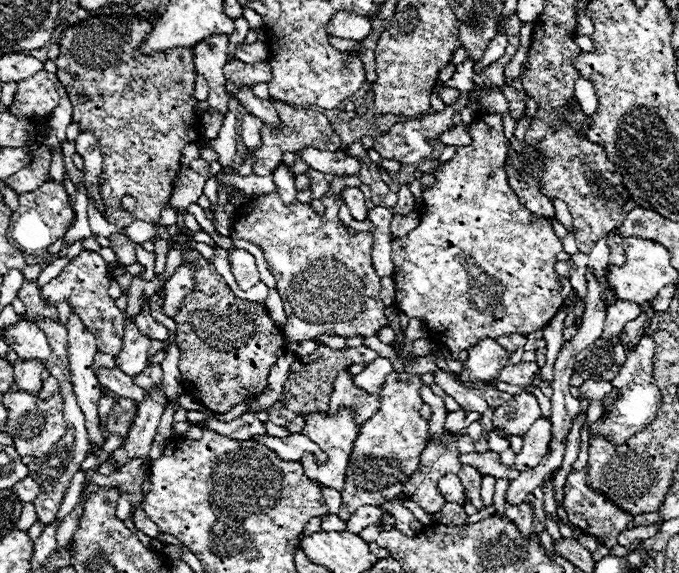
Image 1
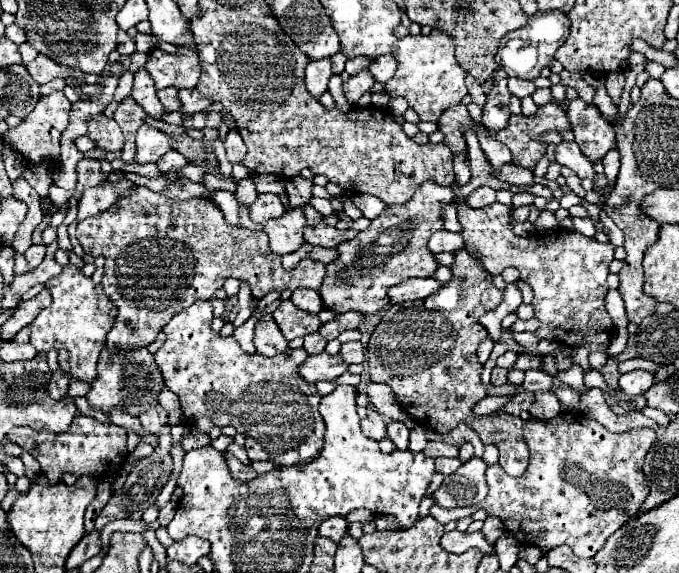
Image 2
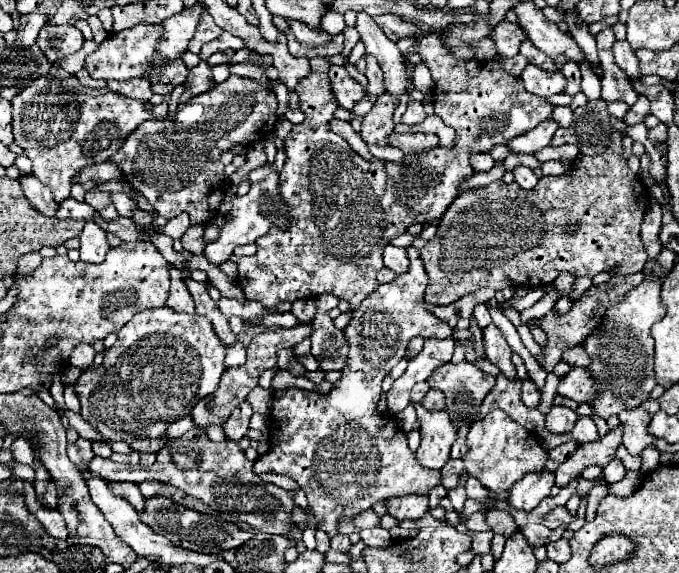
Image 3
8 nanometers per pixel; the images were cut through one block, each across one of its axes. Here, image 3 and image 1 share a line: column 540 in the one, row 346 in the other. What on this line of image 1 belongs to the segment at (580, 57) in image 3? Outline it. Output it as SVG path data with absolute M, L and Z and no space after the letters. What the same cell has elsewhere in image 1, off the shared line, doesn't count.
M20 320L14 326L2 328L2 334L4 334L6 344L16 350L20 360L46 362L46 358L52 354L46 334L36 324Z

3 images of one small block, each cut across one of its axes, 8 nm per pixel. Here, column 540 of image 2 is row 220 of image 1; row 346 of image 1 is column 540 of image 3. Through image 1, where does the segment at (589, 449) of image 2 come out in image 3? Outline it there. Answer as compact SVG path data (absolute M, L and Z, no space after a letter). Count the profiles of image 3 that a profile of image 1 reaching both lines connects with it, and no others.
M492 410L480 422L474 422L466 436L468 452L462 462L470 476L474 476L484 488L490 492L510 490L514 482L518 482L526 472L540 472L548 460L546 450L540 446L538 438L516 424L506 412Z

